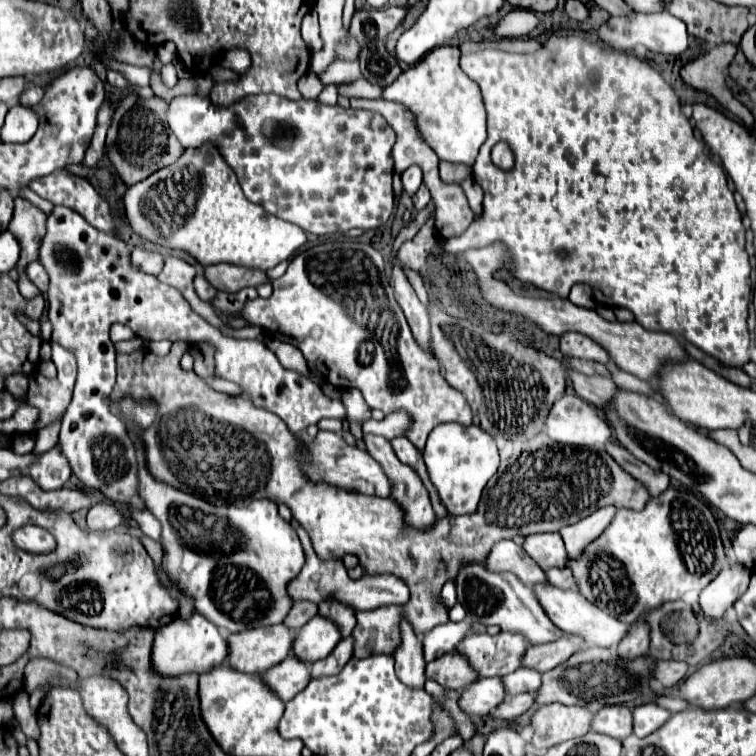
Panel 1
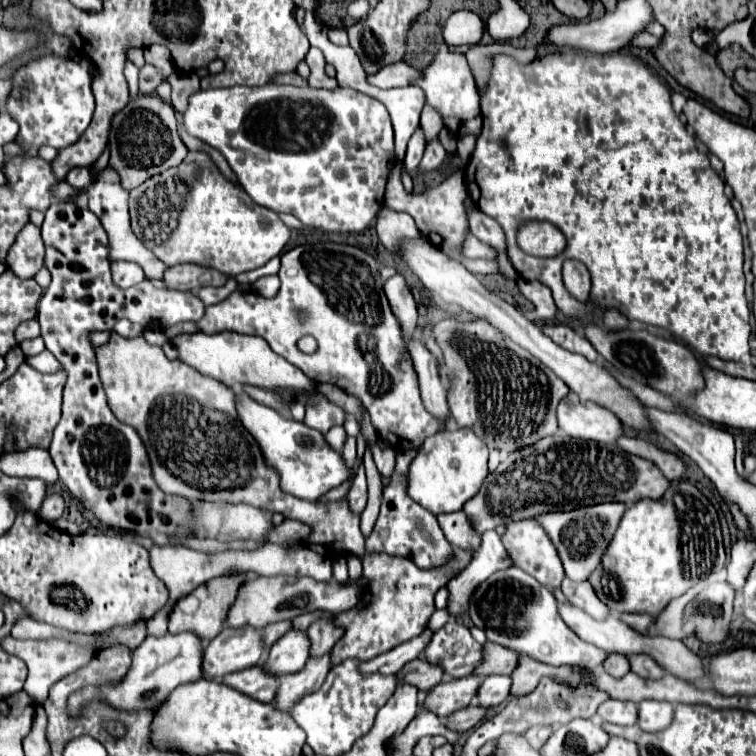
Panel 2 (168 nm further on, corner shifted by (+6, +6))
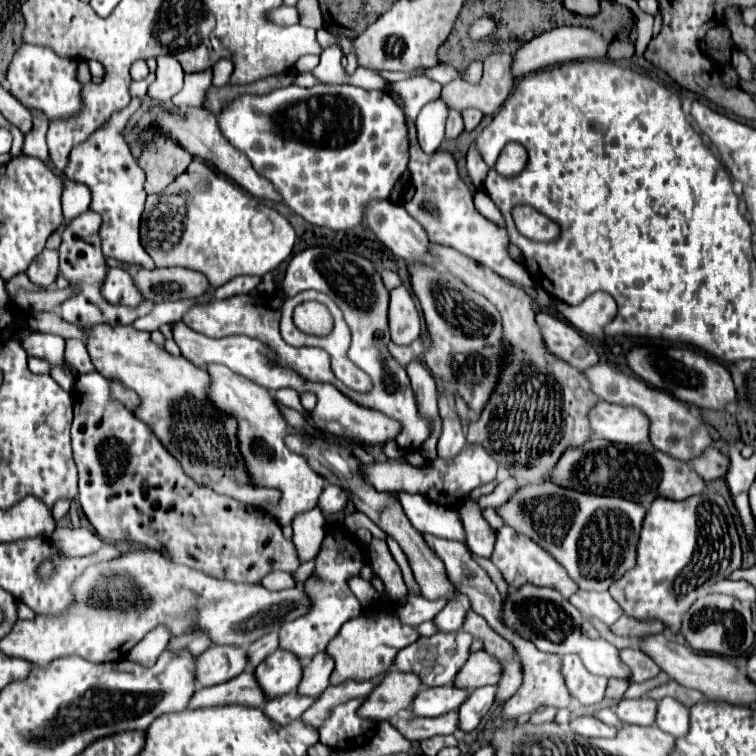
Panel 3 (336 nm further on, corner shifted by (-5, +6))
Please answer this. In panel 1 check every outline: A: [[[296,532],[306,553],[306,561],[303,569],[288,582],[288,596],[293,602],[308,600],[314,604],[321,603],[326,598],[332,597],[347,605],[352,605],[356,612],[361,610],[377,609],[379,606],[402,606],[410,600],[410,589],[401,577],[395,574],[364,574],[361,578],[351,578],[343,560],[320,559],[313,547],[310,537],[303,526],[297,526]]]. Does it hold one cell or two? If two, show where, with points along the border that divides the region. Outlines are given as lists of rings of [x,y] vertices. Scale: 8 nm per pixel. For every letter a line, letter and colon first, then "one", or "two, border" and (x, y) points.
A: one

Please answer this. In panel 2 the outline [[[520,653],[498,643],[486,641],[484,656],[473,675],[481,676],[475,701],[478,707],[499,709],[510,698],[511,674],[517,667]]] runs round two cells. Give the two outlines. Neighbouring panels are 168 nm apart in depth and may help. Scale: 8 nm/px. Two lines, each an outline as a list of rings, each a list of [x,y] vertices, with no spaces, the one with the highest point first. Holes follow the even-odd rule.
[[[486,641],[484,656],[481,659],[480,666],[473,670],[473,675],[481,676],[481,678],[488,675],[510,676],[517,667],[518,658],[520,658],[520,653],[516,653],[511,648]]]
[[[488,675],[482,678],[475,701],[478,707],[499,709],[510,698],[511,676]]]

